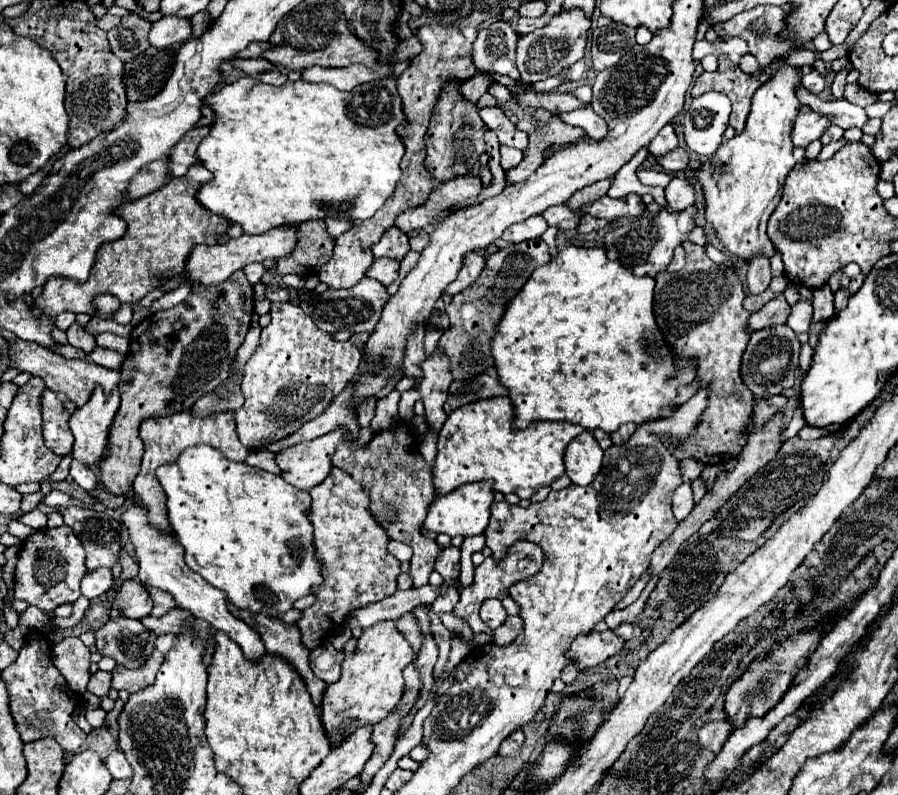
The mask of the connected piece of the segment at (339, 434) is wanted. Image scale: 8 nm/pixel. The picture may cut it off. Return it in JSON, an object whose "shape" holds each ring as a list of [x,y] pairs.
{"shape":[[[333,430],[311,442],[299,442],[277,454],[277,464],[285,482],[299,490],[311,490],[321,484],[329,470],[333,468],[331,456],[337,452],[337,446],[347,438],[349,430]]]}

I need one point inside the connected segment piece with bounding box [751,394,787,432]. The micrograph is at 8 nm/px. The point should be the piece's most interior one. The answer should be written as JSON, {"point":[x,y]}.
{"point":[764,409]}

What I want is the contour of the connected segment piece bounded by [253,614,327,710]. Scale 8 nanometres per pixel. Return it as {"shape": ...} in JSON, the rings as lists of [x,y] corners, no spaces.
{"shape":[[[253,614],[253,618],[253,626],[259,630],[267,652],[285,658],[285,662],[289,662],[303,676],[313,704],[317,706],[317,710],[321,710],[321,694],[325,692],[327,684],[317,678],[309,666],[311,650],[301,642],[301,630],[297,630],[295,624],[287,624],[279,618],[271,618],[265,614]]]}

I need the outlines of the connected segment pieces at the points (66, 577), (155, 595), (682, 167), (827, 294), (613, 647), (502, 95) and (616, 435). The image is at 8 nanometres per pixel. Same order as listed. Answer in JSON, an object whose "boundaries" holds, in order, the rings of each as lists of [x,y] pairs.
{"boundaries":[[[[69,526],[43,528],[21,546],[15,568],[15,598],[21,598],[51,614],[57,606],[71,604],[81,596],[79,584],[85,574],[85,550],[73,530],[69,530]]],[[[151,588],[149,590],[151,598],[153,598],[153,610],[151,610],[151,616],[163,616],[167,614],[171,608],[175,608],[175,600],[169,592],[163,592],[159,588]]],[[[675,148],[665,156],[659,156],[657,162],[669,172],[685,172],[689,166],[689,154],[683,148]]],[[[825,284],[823,288],[813,290],[813,322],[827,322],[835,316],[833,308],[833,292]]],[[[611,630],[589,632],[573,640],[573,646],[569,648],[569,658],[583,670],[605,662],[607,658],[619,654],[623,648],[625,648],[625,640]]],[[[493,82],[493,84],[491,84],[489,94],[493,94],[493,96],[497,98],[497,104],[499,104],[499,106],[505,106],[505,104],[511,102],[511,98],[513,98],[513,96],[509,94],[509,88],[503,86],[503,84],[499,84],[499,82]]],[[[625,424],[625,426],[621,426],[617,432],[613,432],[613,434],[611,434],[611,440],[613,440],[613,444],[627,442],[627,438],[631,438],[635,430],[637,430],[637,426],[633,426],[633,424]]]]}

